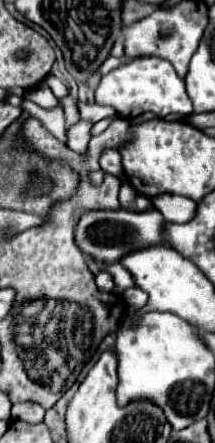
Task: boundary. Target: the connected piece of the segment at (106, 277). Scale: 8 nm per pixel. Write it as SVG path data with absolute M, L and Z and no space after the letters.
M103 269L95 277L95 283L100 290L105 292L111 292L114 289L112 277Z

